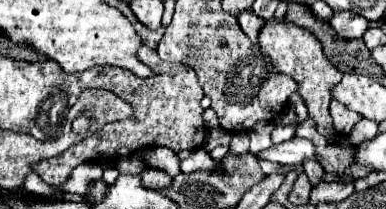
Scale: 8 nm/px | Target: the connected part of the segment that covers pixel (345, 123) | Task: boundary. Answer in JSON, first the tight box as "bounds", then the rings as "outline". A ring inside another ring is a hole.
{"bounds":[330,101,362,135],"outline":[[[338,101],[330,103],[330,115],[332,115],[336,131],[342,133],[342,135],[348,135],[352,131],[352,127],[362,119],[360,113],[348,109],[346,105],[342,105]]]}

